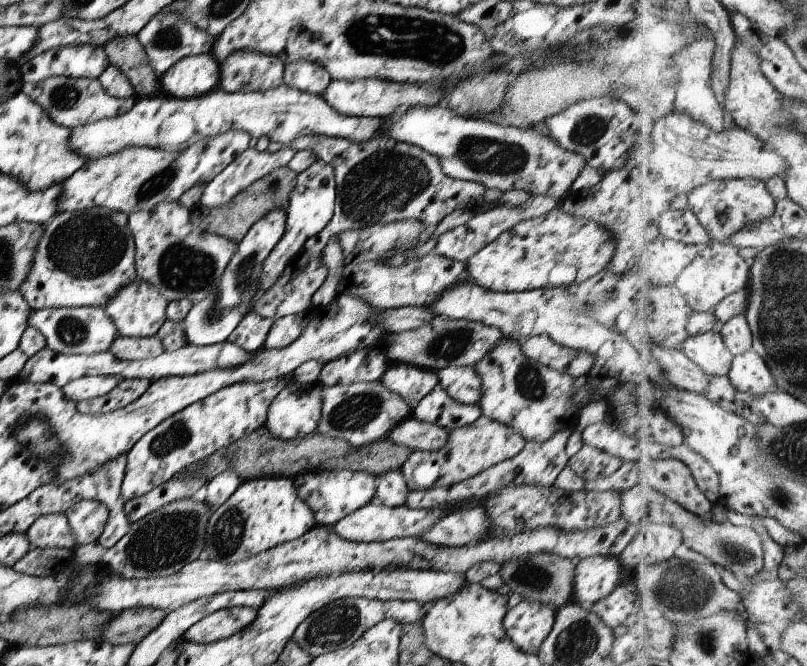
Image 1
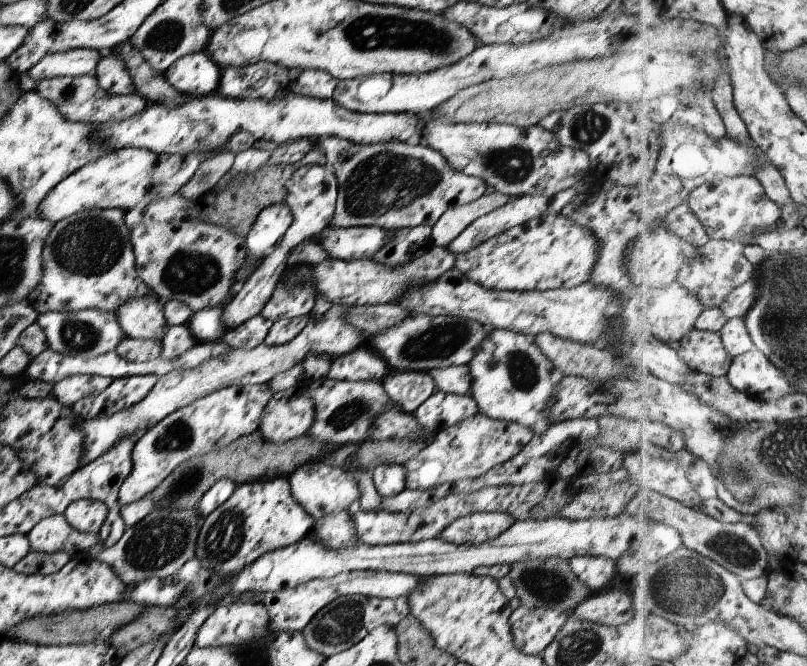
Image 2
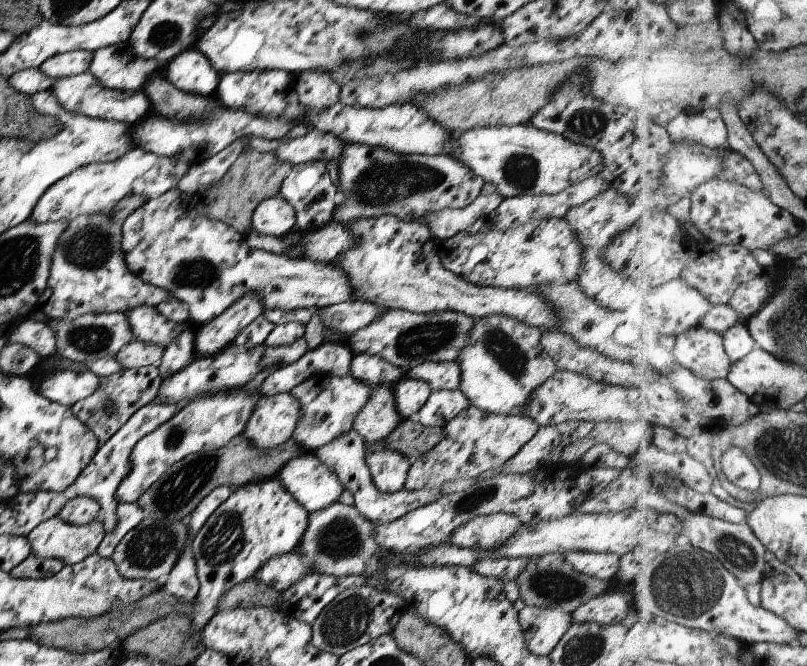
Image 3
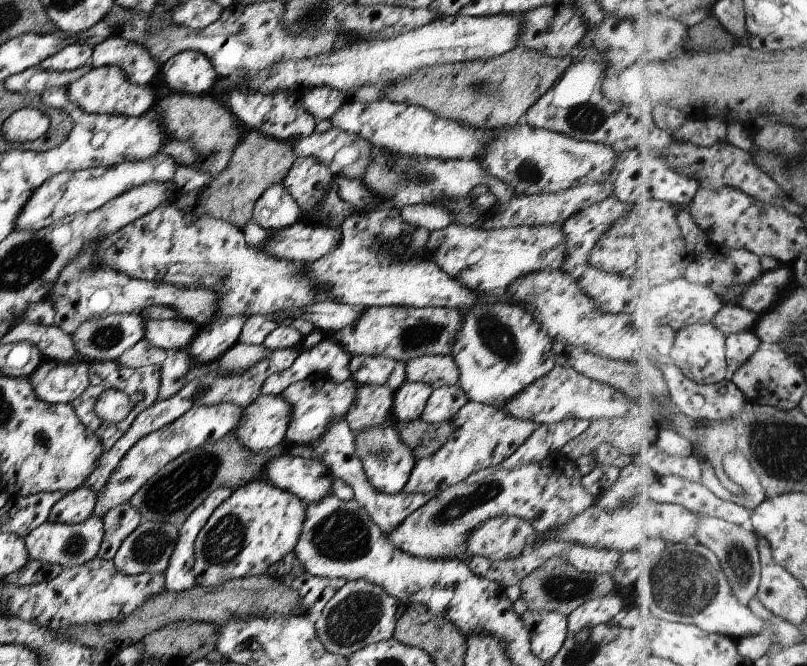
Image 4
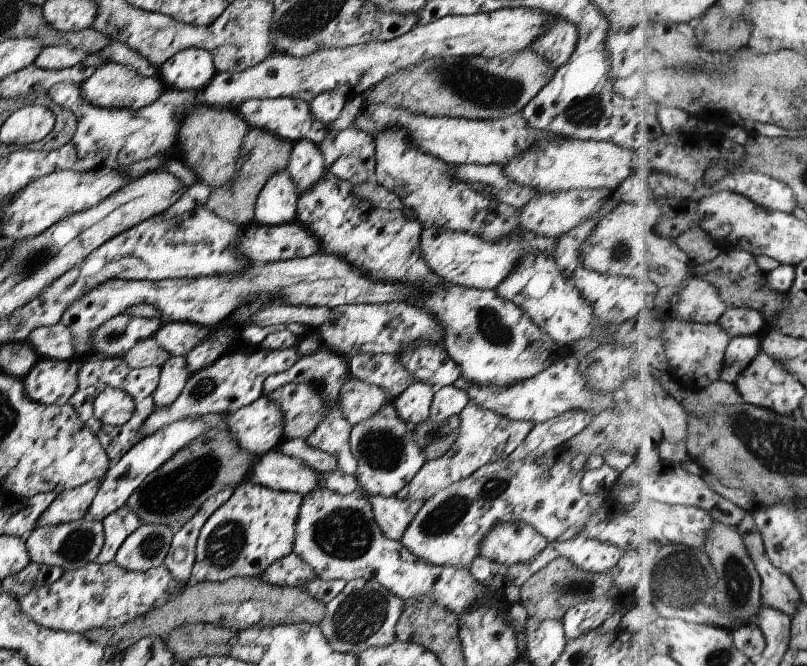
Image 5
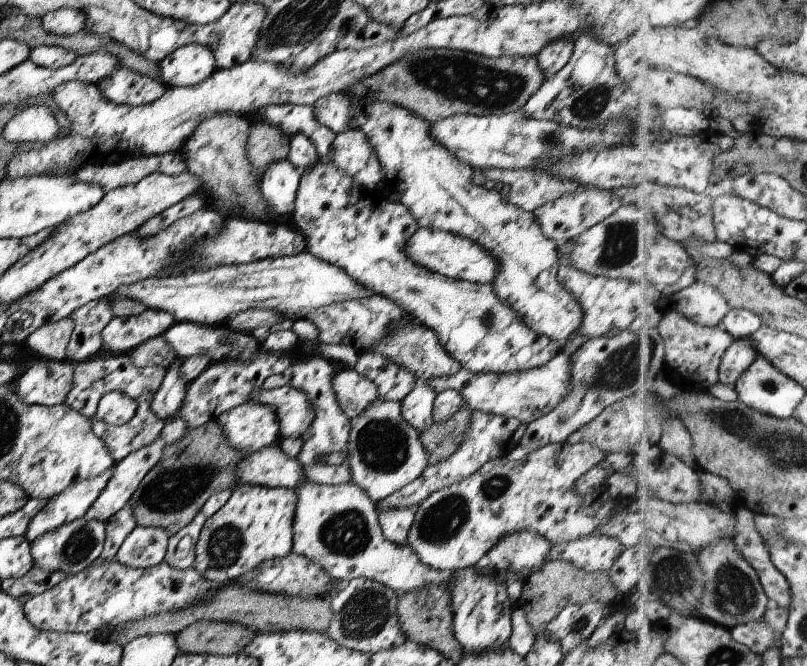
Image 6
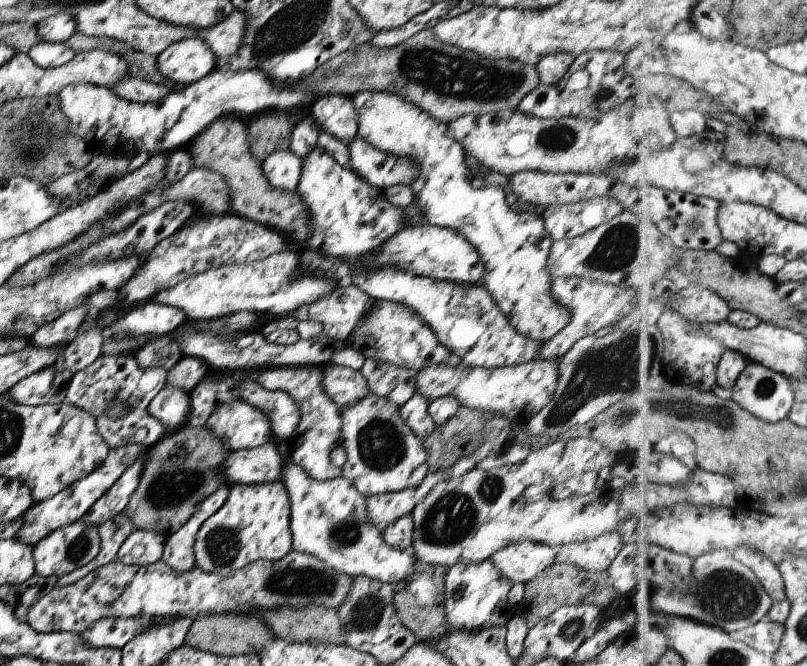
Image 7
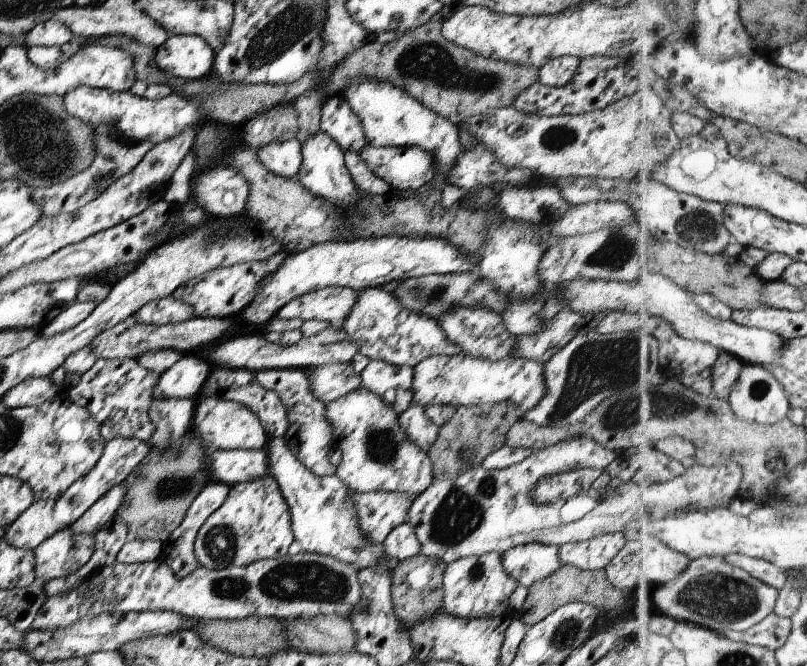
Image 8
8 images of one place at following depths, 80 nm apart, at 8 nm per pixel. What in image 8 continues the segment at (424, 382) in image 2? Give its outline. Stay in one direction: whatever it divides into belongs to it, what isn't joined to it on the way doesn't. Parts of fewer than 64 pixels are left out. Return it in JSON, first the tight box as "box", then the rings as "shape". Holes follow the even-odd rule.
{"box":[399,403,438,452],"shape":[[[411,403],[399,416],[401,432],[405,433],[419,450],[427,452],[428,448],[436,441],[438,428],[431,424],[424,413],[424,408],[418,404]]]}

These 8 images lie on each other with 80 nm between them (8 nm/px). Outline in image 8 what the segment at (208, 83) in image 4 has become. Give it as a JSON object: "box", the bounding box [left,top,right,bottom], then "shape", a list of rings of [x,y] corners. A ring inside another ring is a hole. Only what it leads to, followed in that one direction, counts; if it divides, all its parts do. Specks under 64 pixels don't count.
{"box":[154,35,215,80],"shape":[[[169,35],[166,41],[156,48],[154,61],[156,66],[169,76],[183,80],[197,80],[212,74],[215,65],[215,50],[197,35]]]}

